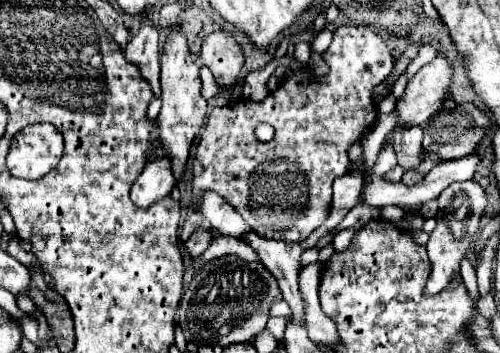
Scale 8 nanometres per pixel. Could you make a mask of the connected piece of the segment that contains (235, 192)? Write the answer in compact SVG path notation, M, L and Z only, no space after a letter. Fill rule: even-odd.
M347 24L333 32L333 42L327 52L323 52L323 60L329 66L325 76L317 76L311 66L301 66L283 78L265 100L253 102L243 98L215 108L209 114L193 158L195 200L205 190L215 190L231 206L235 206L239 214L243 214L243 220L249 222L253 232L267 240L303 242L327 220L327 206L331 206L331 184L335 178L349 172L349 148L361 140L377 120L373 90L393 70L393 56L377 32L361 24ZM257 124L271 124L275 128L273 140L259 142L255 138Z

